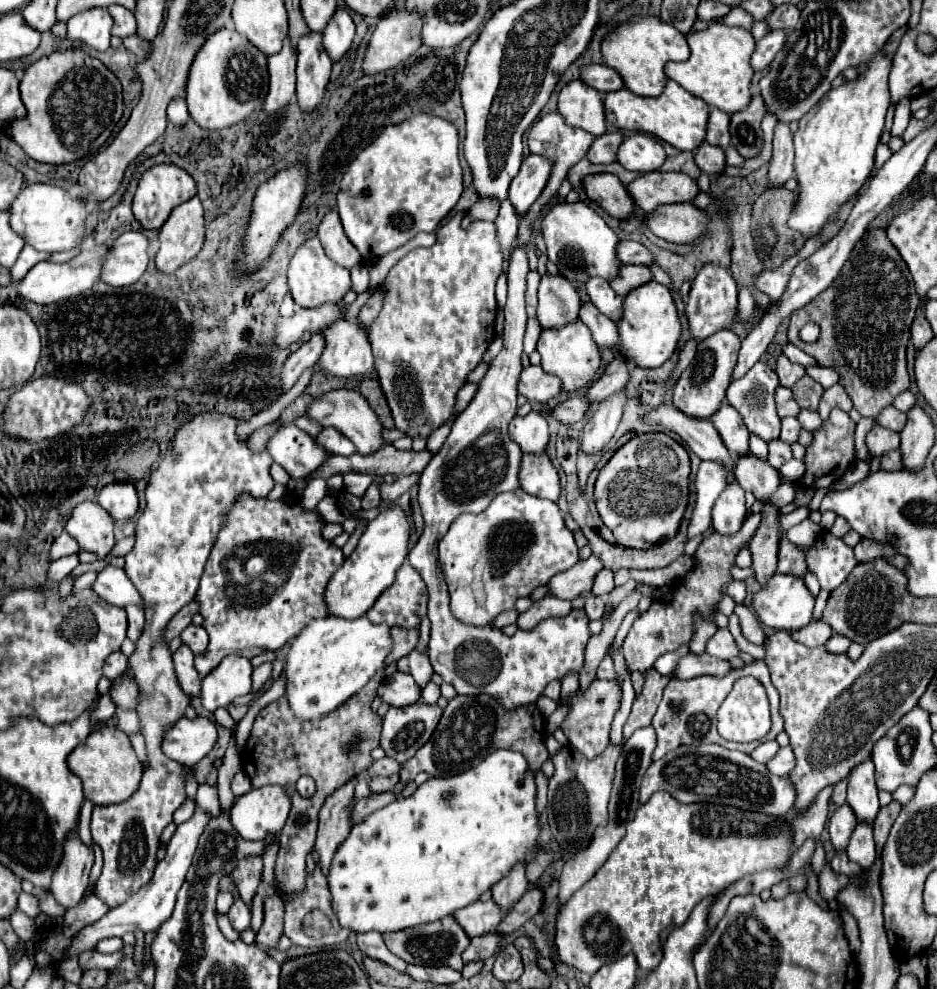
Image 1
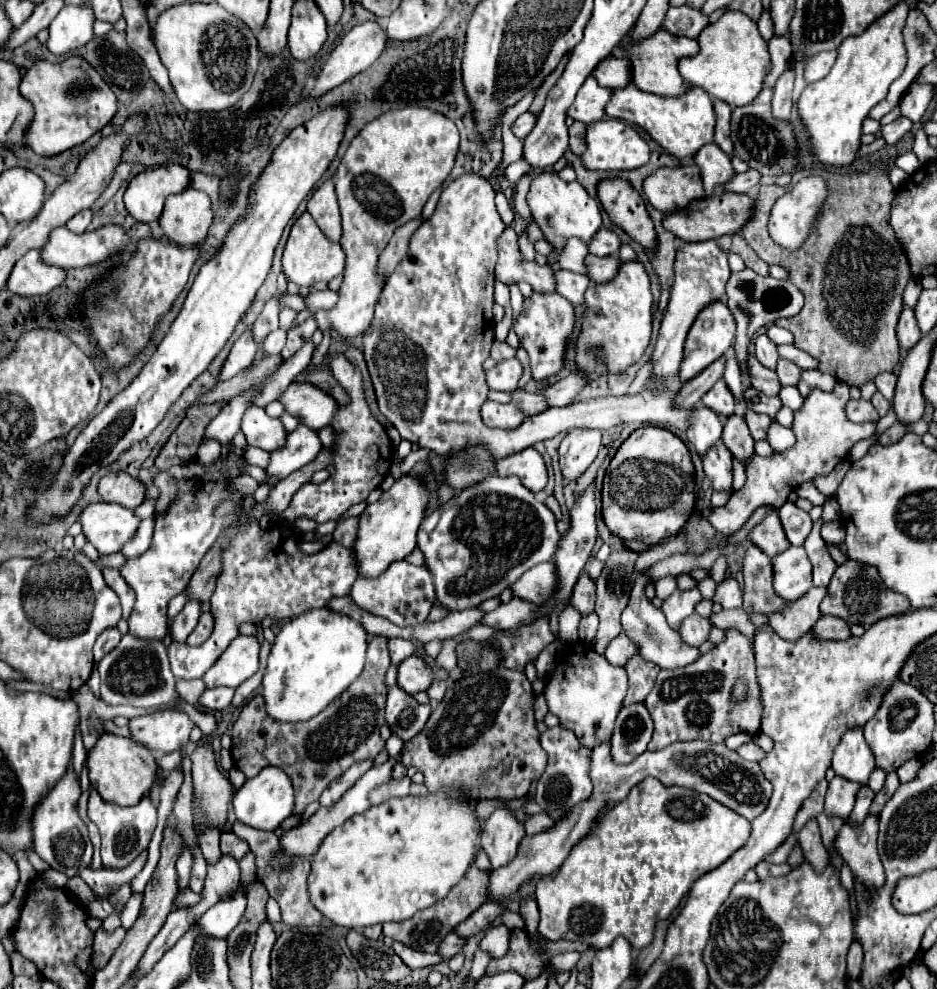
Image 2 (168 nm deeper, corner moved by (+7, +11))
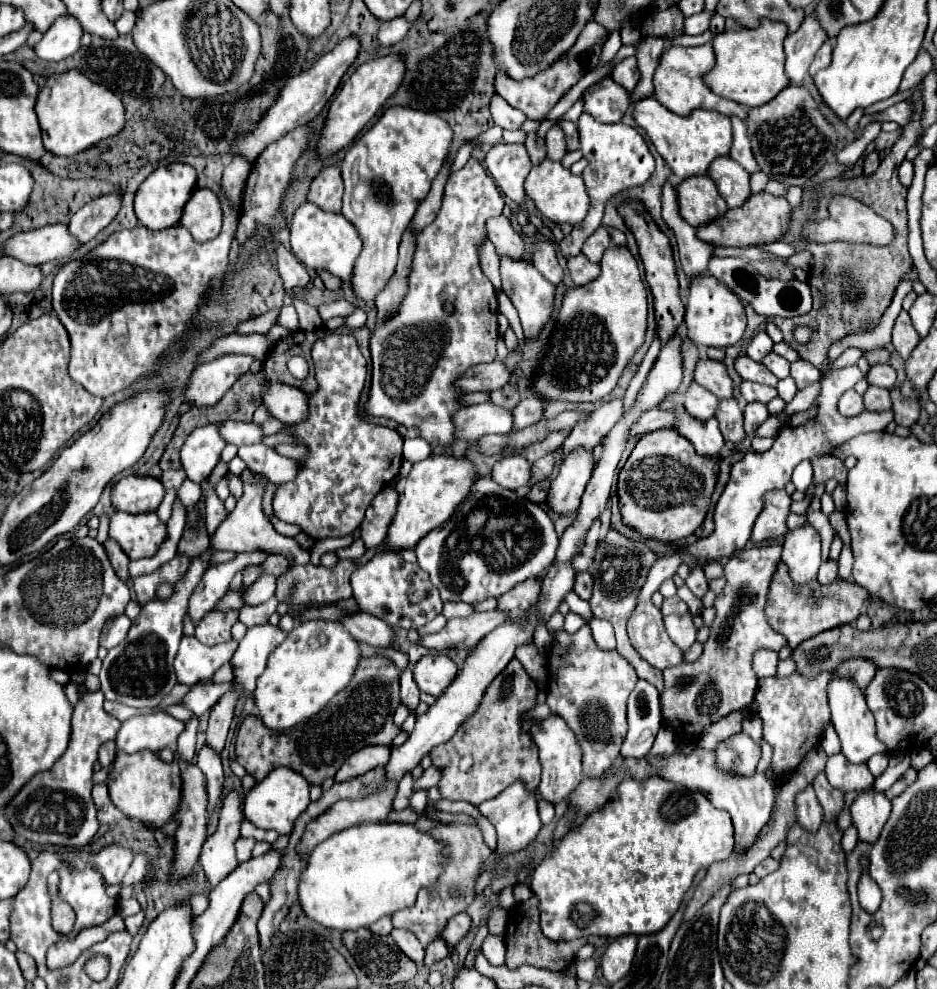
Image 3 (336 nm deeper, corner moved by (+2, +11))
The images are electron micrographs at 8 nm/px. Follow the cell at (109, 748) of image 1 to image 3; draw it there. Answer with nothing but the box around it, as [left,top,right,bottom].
[107,750,181,826]

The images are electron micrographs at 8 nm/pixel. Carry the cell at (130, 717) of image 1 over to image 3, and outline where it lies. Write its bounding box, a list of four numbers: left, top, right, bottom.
[7,692,121,852]

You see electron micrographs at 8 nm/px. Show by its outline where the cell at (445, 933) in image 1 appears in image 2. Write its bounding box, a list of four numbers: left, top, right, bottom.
[384,864,490,952]

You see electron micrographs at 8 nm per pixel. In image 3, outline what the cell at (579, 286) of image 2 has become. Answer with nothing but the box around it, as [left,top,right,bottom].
[531,240,563,286]

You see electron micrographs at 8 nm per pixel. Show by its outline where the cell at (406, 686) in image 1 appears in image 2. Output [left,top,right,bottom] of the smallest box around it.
[398,656,434,694]

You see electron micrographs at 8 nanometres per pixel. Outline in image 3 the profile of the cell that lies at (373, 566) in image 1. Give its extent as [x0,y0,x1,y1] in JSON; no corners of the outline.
[385,456,477,554]

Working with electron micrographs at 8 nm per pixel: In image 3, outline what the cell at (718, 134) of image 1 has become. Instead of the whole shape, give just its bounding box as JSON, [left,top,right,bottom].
[729,116,759,172]

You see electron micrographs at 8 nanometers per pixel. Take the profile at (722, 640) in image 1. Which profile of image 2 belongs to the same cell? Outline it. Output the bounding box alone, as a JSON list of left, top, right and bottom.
[678,614,710,646]

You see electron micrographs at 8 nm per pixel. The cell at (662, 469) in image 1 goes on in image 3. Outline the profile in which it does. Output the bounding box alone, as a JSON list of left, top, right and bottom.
[617,428,717,542]

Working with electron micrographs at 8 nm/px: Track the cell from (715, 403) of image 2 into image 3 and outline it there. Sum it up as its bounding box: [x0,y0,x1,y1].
[695,360,733,400]

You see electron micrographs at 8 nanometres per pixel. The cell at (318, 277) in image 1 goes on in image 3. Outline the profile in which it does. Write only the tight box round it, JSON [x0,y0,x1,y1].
[289,202,361,280]

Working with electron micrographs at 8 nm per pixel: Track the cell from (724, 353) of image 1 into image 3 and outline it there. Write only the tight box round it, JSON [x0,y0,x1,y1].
[685,276,745,348]

